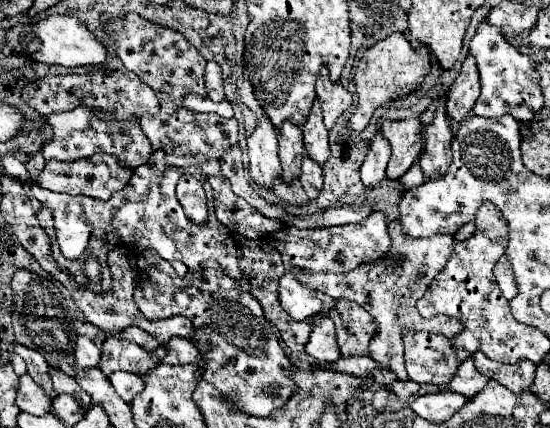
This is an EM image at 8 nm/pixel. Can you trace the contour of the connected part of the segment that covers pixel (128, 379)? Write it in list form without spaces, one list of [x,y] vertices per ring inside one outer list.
[[[115,371],[111,377],[109,377],[111,385],[115,387],[115,391],[121,395],[123,401],[127,401],[129,405],[133,403],[133,397],[139,395],[145,387],[143,379],[139,375],[133,375],[133,373],[125,373],[125,371]]]

